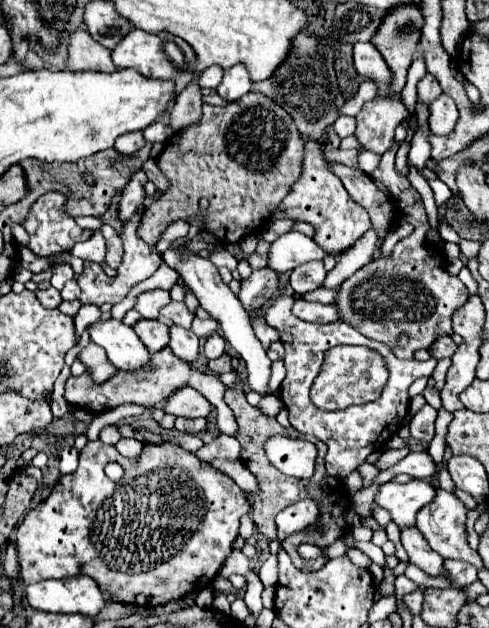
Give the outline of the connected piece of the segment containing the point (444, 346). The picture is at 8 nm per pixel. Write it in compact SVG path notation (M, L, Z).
M443 336L441 340L437 338L437 340L431 344L429 352L431 352L433 358L441 360L441 358L449 358L449 356L455 352L455 348L457 348L457 344L451 340L451 336Z

